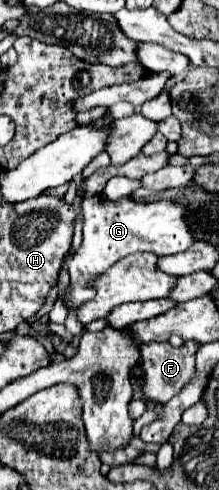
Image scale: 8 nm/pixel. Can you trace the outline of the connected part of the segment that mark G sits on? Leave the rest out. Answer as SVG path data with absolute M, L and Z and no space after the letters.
M91 196L83 200L83 212L85 212L83 244L69 260L69 266L67 266L72 291L64 302L69 313L65 326L71 334L83 332L83 326L75 320L73 310L94 298L96 292L89 283L95 280L95 276L99 276L117 260L129 254L153 252L157 256L167 256L167 254L177 254L181 250L187 250L195 242L187 222L183 220L185 208L171 200L159 200L159 202L147 204L147 202L135 202L131 198L109 200L103 196Z

